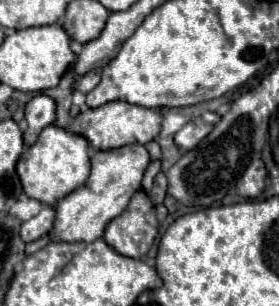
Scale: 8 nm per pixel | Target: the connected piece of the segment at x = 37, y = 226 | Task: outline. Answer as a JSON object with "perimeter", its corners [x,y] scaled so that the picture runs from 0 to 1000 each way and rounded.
{"perimeter":[[[161,680],[133,706],[82,725],[75,732],[75,784],[82,791],[118,791],[118,784],[140,784],[147,771],[161,771],[190,739],[190,712],[197,712],[197,686]]]}

